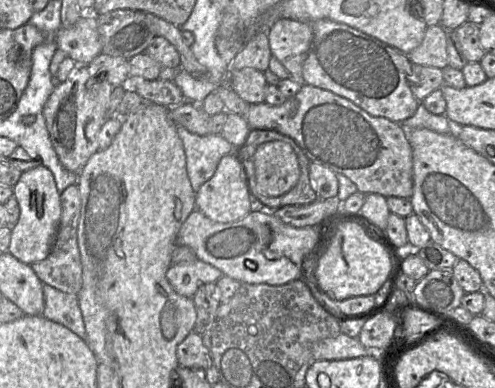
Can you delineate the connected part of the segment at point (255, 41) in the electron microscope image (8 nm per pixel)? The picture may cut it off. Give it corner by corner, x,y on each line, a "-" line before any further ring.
260,31
248,39
244,47
236,54
230,69
253,68
265,72
268,70
271,56
267,31

